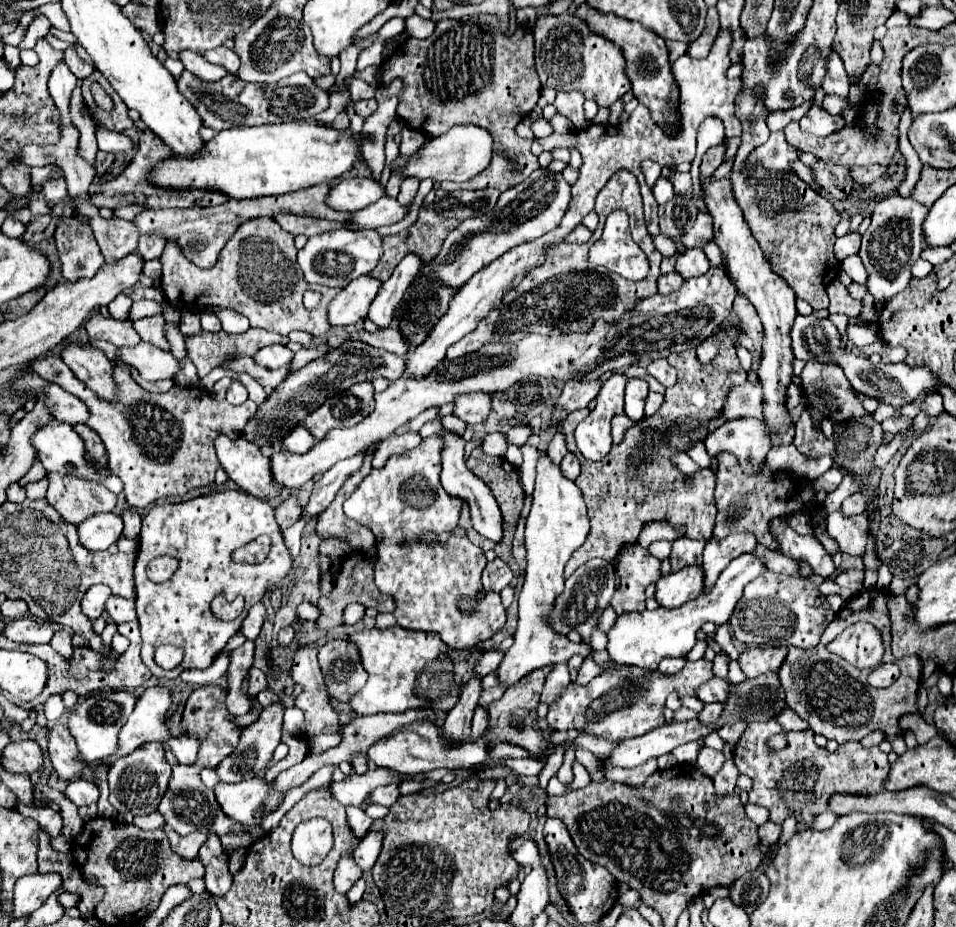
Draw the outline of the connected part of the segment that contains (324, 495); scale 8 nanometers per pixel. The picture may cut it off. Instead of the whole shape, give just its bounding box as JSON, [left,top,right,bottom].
[302,452,366,516]

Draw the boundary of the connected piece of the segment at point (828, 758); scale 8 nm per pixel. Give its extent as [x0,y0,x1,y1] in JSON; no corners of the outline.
[734,720,890,824]

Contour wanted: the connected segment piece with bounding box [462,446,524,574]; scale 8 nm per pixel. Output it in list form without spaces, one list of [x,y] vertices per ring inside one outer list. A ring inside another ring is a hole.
[[[476,446],[476,448],[472,450],[472,454],[470,454],[470,458],[466,460],[466,464],[468,464],[468,468],[470,468],[478,478],[484,480],[484,484],[486,484],[488,488],[492,488],[492,494],[494,494],[494,498],[496,498],[496,502],[498,502],[498,506],[500,506],[500,512],[502,512],[504,536],[502,536],[500,542],[492,542],[492,540],[486,540],[484,536],[478,536],[478,532],[472,530],[472,524],[470,524],[468,514],[462,514],[462,516],[464,516],[464,518],[462,518],[462,528],[468,530],[468,538],[470,538],[472,544],[494,548],[496,554],[498,554],[498,558],[502,558],[502,560],[512,568],[512,572],[518,574],[520,568],[518,568],[518,564],[516,564],[516,560],[514,560],[514,556],[512,556],[512,538],[514,538],[514,530],[516,530],[516,524],[518,524],[518,518],[520,518],[522,504],[524,504],[524,490],[522,490],[522,486],[520,486],[518,472],[516,472],[516,468],[514,468],[510,462],[506,462],[504,458],[494,458],[494,456],[484,454],[482,446]]]

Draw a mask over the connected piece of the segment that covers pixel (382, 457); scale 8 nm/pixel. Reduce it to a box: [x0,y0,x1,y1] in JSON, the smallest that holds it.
[372,432,422,468]

